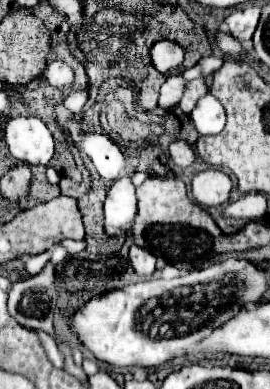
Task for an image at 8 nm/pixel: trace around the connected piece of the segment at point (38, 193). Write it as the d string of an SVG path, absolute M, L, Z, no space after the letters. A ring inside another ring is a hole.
M33 167L31 193L33 193L33 199L41 199L41 201L47 201L47 199L53 199L59 195L59 185L47 183L45 167Z

